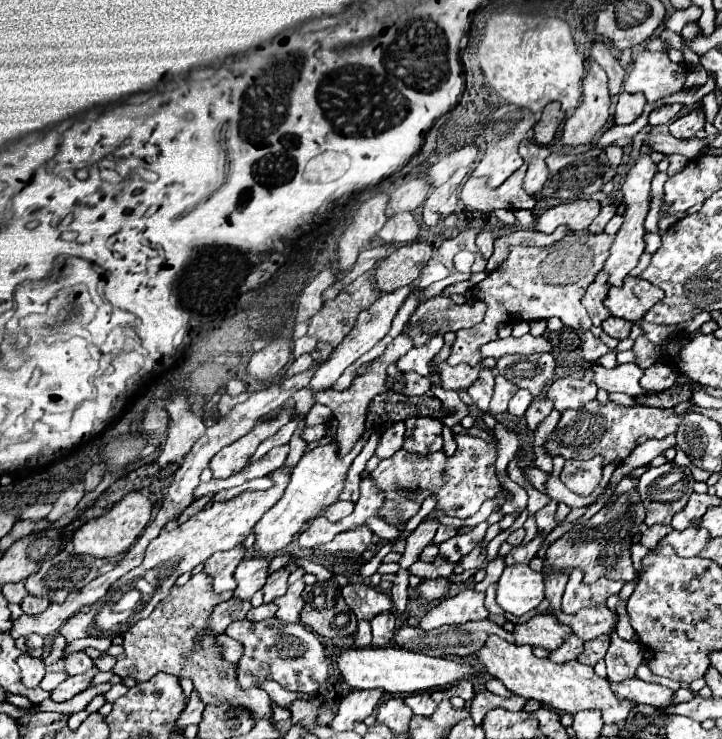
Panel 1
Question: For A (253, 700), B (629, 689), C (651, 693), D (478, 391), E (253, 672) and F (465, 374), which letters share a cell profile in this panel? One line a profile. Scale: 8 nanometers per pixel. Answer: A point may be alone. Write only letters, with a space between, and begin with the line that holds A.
A
B C
D
E
F

